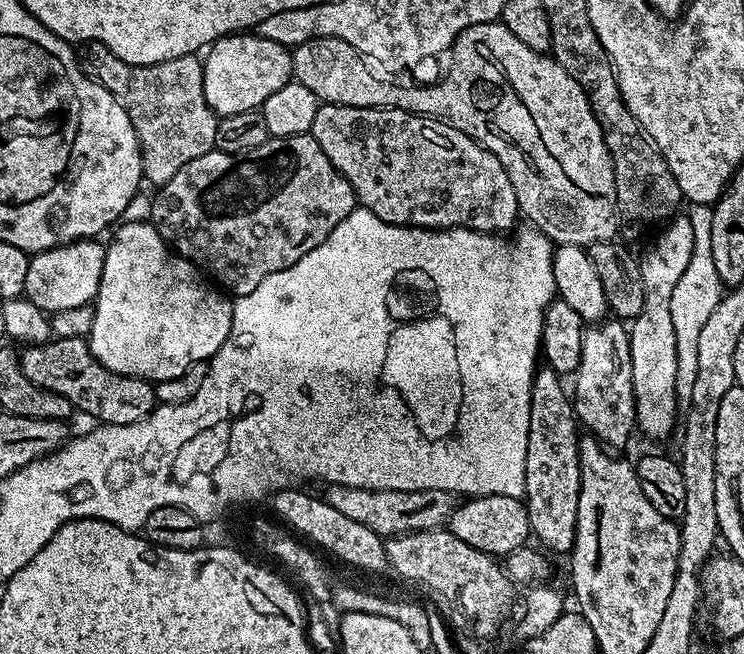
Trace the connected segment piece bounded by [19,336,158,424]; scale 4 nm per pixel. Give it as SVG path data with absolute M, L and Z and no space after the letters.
M83 336L53 338L46 344L27 345L23 351L19 353L22 374L34 386L66 398L77 413L85 412L100 424L133 424L146 419L157 407L156 390L149 381L106 370L94 358Z

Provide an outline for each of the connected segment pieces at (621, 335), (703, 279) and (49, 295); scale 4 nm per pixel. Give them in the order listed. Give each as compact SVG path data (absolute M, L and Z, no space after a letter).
M608 318L603 322L593 323L585 327L582 338L582 362L574 373L576 380L576 392L574 388L574 399L572 410L576 413L576 419L581 425L584 424L589 433L600 441L601 445L612 450L624 448L631 438L636 427L636 399L634 398L634 366L630 358L630 332L619 319Z
M692 204L689 207L687 216L692 222L694 231L694 250L692 250L692 257L685 271L678 279L670 303L670 318L673 319L675 350L677 353L676 396L684 404L688 402L694 388L694 379L698 376L699 331L702 330L703 324L710 318L711 311L717 306L720 297L724 293L724 287L718 278L712 257L712 209L711 205L706 204Z
M94 238L76 240L62 247L35 253L30 258L29 272L26 274L25 299L49 314L91 303L101 284L105 265L105 245L100 242Z

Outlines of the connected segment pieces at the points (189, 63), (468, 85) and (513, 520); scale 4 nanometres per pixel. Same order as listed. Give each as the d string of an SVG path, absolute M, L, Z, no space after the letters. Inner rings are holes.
M89 43L82 64L126 110L140 143L143 179L153 186L170 182L186 162L216 147L218 117L210 110L202 86L204 62L199 55L170 58L157 64L127 64L105 44Z
M502 22L479 24L478 26L470 26L466 30L462 30L462 34L458 34L458 38L456 39L455 42L452 43L452 47L450 49L450 57L452 56L452 65L450 65L449 68L447 65L446 75L439 82L435 84L429 84L427 86L411 86L412 88L399 88L399 86L396 85L399 83L385 82L383 79L381 79L379 75L377 75L377 73L373 72L372 69L369 68L368 63L365 62L362 57L360 57L360 54L359 52L356 51L356 48L354 46L350 46L350 42L342 42L342 38L330 38L329 36L319 36L317 40L307 40L306 42L302 42L298 47L291 49L291 54L292 54L292 74L295 83L301 84L302 86L306 86L306 90L310 90L311 92L313 92L317 100L325 104L341 104L342 106L358 106L359 108L401 108L402 110L406 110L407 112L415 112L417 116L434 116L436 117L437 120L443 120L447 123L454 125L454 127L457 128L458 130L462 130L463 132L465 132L467 136L477 140L479 144L483 146L483 148L490 149L491 152L495 154L502 162L502 166L504 167L504 169L506 170L506 174L510 178L510 186L514 186L514 194L516 195L516 201L518 202L518 206L520 207L520 212L523 213L523 215L525 214L528 215L529 218L533 220L529 221L531 221L531 223L535 225L535 227L539 229L539 231L543 232L544 235L547 236L548 239L552 241L553 245L559 246L562 244L578 244L581 246L587 246L590 244L597 244L598 242L602 242L603 240L612 240L613 237L615 237L614 234L616 232L616 220L618 221L618 213L616 210L616 183L614 182L614 166L612 165L612 159L610 158L610 154L606 150L606 142L604 141L604 135L602 134L602 126L598 126L598 118L594 114L594 110L590 106L590 102L586 98L586 94L582 90L582 86L574 78L570 78L570 74L568 73L568 71L565 70L565 68L563 68L563 66L561 66L559 62L552 59L551 55L542 52L535 52L534 50L530 50L530 46L526 46L522 42L518 42L518 38L514 38L514 34L510 34L510 30ZM514 80L516 80L516 82L522 82L522 94L524 94L524 100L526 100L528 108L532 108L532 114L534 114L534 118L538 120L536 124L540 124L540 128L542 128L542 122L540 122L540 120L542 120L542 116L540 116L540 114L542 114L544 110L548 110L548 112L552 114L552 122L554 122L554 144L552 144L552 146L554 146L554 156L556 156L556 158L560 160L560 164L564 164L564 162L570 162L570 168L568 168L568 170L564 170L564 168L562 168L562 166L560 166L560 164L556 162L556 158L552 158L552 156L550 156L550 154L546 152L546 148L542 146L542 142L540 142L540 138L538 138L538 134L536 134L536 128L534 128L534 124L532 124L532 120L530 120L528 112L526 112L526 110L522 108L522 104L520 104L520 102L518 102L518 98L516 98L516 88L512 86L512 84L514 84Z
M473 496L457 503L446 528L466 546L474 546L474 550L482 550L493 558L505 558L529 543L528 506L519 496Z

